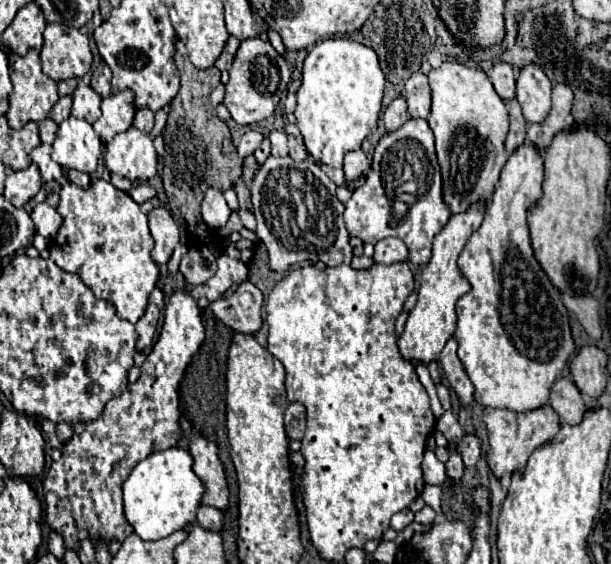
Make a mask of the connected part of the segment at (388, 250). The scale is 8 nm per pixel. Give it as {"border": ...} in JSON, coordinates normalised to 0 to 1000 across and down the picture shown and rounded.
{"border":[[[630,420],[614,434],[614,466],[624,470],[640,470],[640,466],[653,466],[653,463],[666,463],[669,445],[663,438],[663,431],[650,420]]]}

